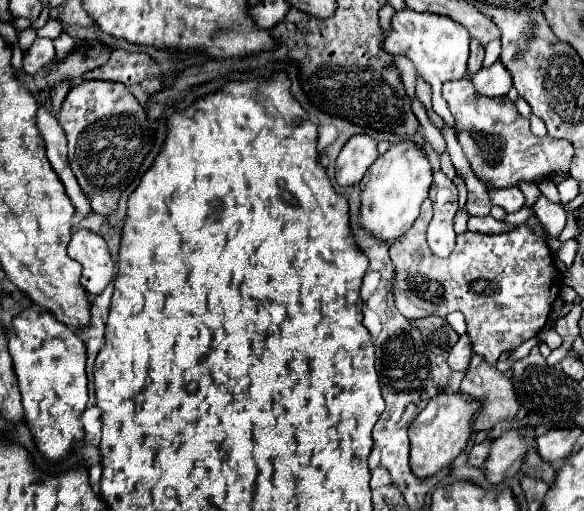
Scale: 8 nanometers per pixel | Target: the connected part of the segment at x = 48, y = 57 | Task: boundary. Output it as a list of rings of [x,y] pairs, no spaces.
[[[35,39],[29,51],[25,53],[27,57],[23,59],[23,71],[29,75],[35,75],[41,67],[49,65],[55,59],[55,49],[51,39]]]

